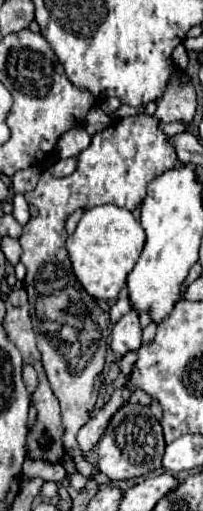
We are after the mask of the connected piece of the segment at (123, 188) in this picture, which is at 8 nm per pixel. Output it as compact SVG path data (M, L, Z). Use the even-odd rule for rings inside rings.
M154 115L124 117L112 123L102 133L96 133L90 147L78 155L78 169L72 175L52 177L48 171L44 171L36 189L26 193L26 201L38 209L38 217L30 219L20 235L20 245L24 251L20 261L26 267L30 317L34 323L34 333L48 381L62 407L64 447L72 451L78 473L82 473L86 479L92 479L96 469L88 463L86 457L80 455L76 433L90 419L90 413L94 411L98 399L98 391L102 385L100 373L106 357L108 321L96 299L92 299L84 291L72 271L66 253L66 219L76 209L90 209L96 205L114 203L118 207L134 211L144 201L148 181L154 181L156 177L160 177L160 173L166 173L168 169L174 169L178 165L176 149L170 143L170 137L158 125L160 121L156 121ZM46 323L54 323L54 327L48 327Z

